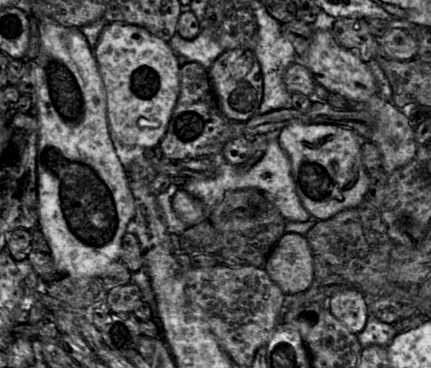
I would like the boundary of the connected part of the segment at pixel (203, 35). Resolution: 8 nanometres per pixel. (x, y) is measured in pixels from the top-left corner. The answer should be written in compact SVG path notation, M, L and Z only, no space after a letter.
M202 27L199 34L191 40L184 39L176 33L170 39L169 45L176 55L183 55L190 62L197 62L207 70L225 51L213 38L210 30Z

